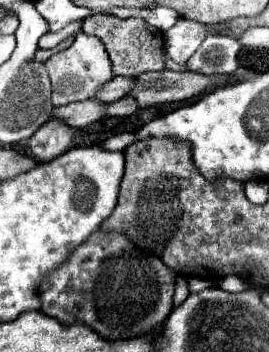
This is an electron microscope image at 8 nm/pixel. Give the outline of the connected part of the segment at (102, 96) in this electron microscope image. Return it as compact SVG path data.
M115 76L113 80L109 80L109 82L95 94L95 98L101 100L101 102L105 102L105 104L115 102L115 100L119 100L119 98L123 98L123 96L129 94L129 90L133 88L133 82L135 82L135 78L117 78L117 76Z

